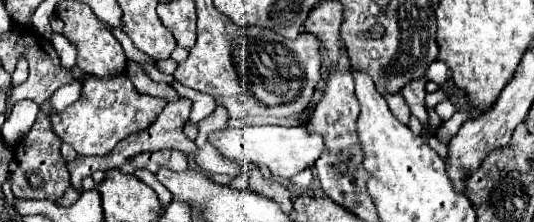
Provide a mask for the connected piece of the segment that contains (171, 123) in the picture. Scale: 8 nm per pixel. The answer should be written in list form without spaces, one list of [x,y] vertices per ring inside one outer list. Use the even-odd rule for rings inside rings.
[[[178,99],[178,101],[170,101],[162,113],[154,119],[154,123],[144,129],[142,133],[136,133],[136,135],[130,135],[126,137],[126,141],[120,141],[116,145],[116,149],[112,153],[108,153],[105,156],[91,156],[91,157],[76,157],[74,161],[68,163],[68,173],[70,173],[70,185],[82,193],[82,179],[88,177],[90,173],[94,171],[108,171],[110,169],[120,169],[120,165],[124,165],[126,161],[130,161],[134,155],[138,153],[144,153],[144,151],[162,151],[162,149],[176,149],[176,151],[182,151],[186,155],[194,155],[196,153],[196,145],[194,141],[190,141],[184,133],[182,133],[182,125],[188,121],[188,115],[190,115],[190,107],[192,103],[188,99]]]

